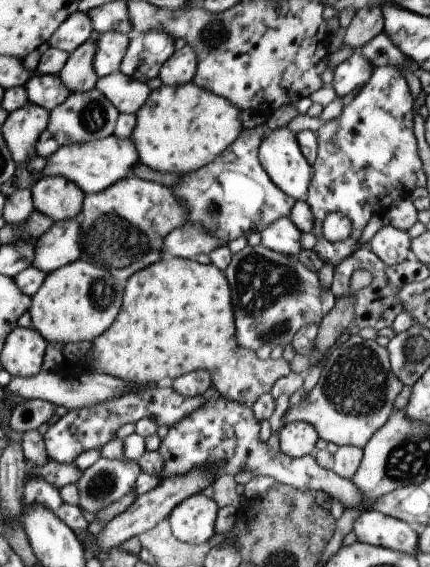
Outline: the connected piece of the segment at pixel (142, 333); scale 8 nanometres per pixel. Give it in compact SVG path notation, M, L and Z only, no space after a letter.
M163 256L126 280L122 299L121 309L111 326L89 347L89 355L85 357L88 371L135 384L156 384L167 377L173 379L203 369L209 373L211 385L220 397L247 407L252 407L259 395L269 392L277 379L290 373L287 361L282 358L261 361L251 349L237 347L230 288L223 273L210 263L199 265L186 258Z

